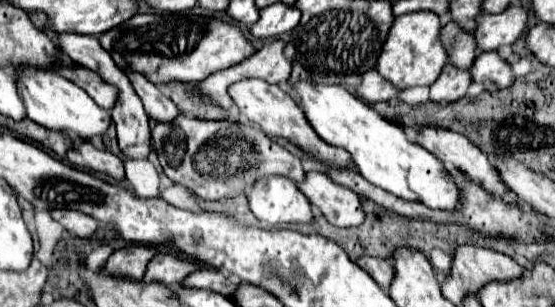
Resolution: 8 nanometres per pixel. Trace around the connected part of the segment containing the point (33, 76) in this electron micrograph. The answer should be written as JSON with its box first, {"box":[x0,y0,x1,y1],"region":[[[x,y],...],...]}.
{"box":[16,67,110,139],"region":[[[22,67],[16,73],[16,85],[18,93],[24,101],[26,115],[34,123],[56,129],[56,131],[72,131],[76,137],[92,139],[96,135],[102,135],[110,125],[110,113],[94,103],[94,99],[80,89],[76,83],[64,79],[52,69],[38,69],[38,67]]]}

